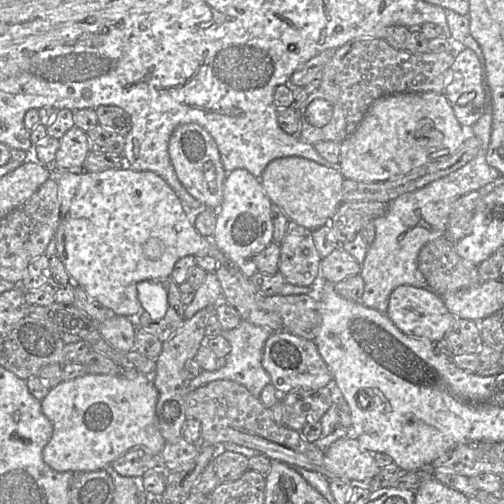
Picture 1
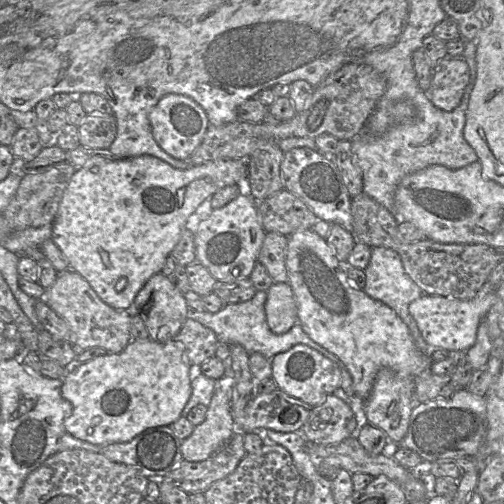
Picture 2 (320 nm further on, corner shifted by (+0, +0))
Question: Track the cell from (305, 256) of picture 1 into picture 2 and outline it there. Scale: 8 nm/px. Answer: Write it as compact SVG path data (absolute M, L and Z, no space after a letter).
M268 232L258 253L261 262L274 283L289 283L286 267L288 237L276 232Z

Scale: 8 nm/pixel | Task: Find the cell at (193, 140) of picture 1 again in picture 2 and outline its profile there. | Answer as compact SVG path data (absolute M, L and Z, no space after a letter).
M166 93L151 107L148 114L152 135L169 155L187 160L201 144L209 126L205 110L191 97L181 93Z

